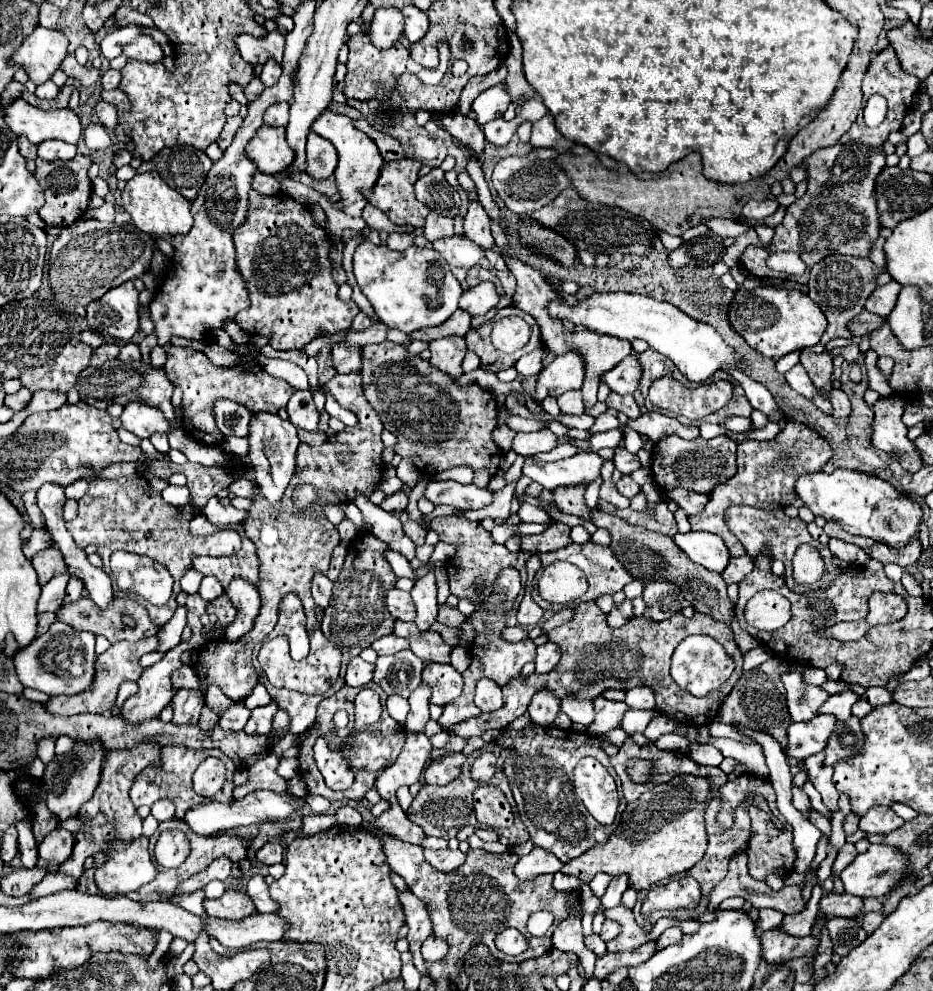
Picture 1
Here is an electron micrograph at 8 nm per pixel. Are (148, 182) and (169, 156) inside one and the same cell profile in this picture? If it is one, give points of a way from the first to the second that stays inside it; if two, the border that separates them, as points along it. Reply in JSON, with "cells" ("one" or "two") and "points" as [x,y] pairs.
{"cells":"two","points":[[137,174],[158,172],[160,177],[170,187],[179,191],[191,202]]}

